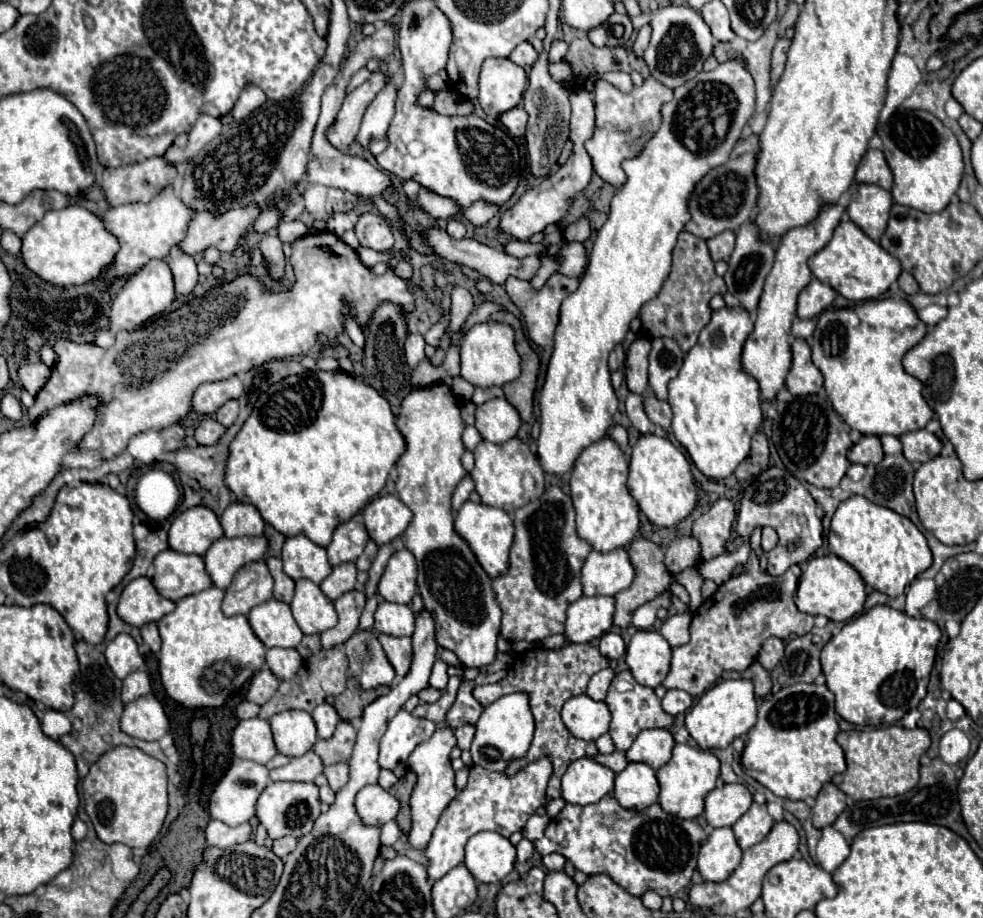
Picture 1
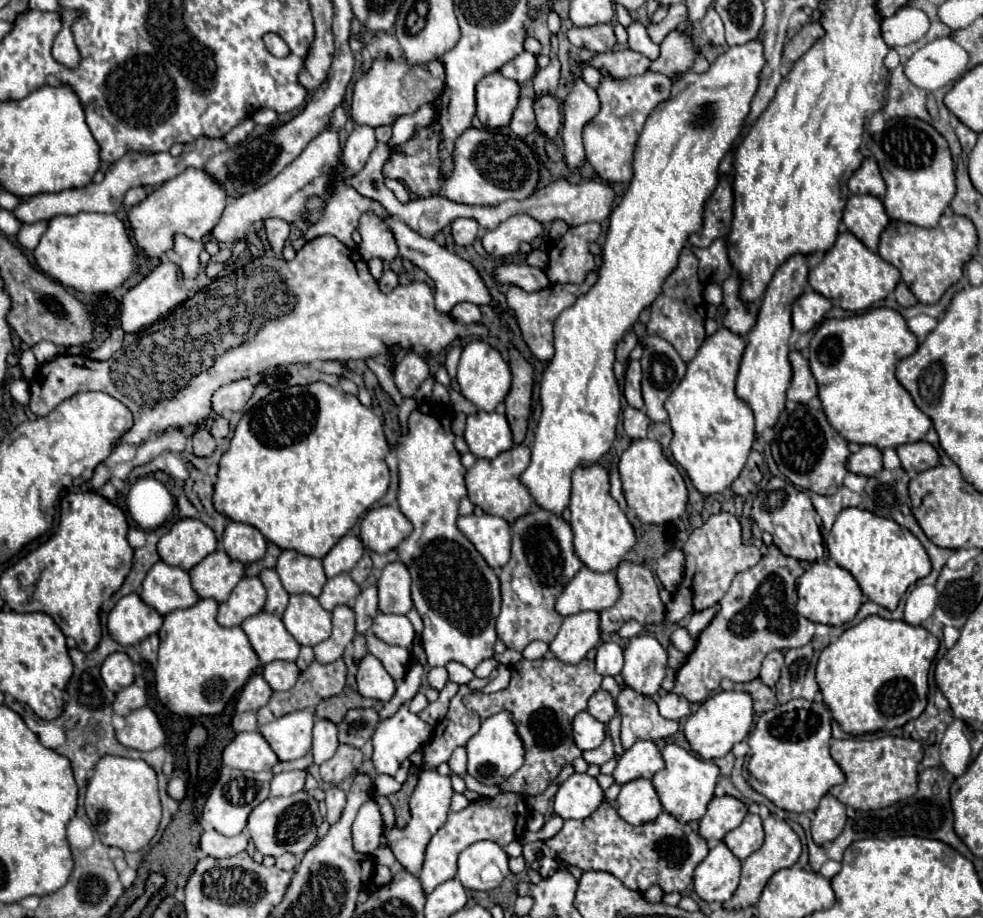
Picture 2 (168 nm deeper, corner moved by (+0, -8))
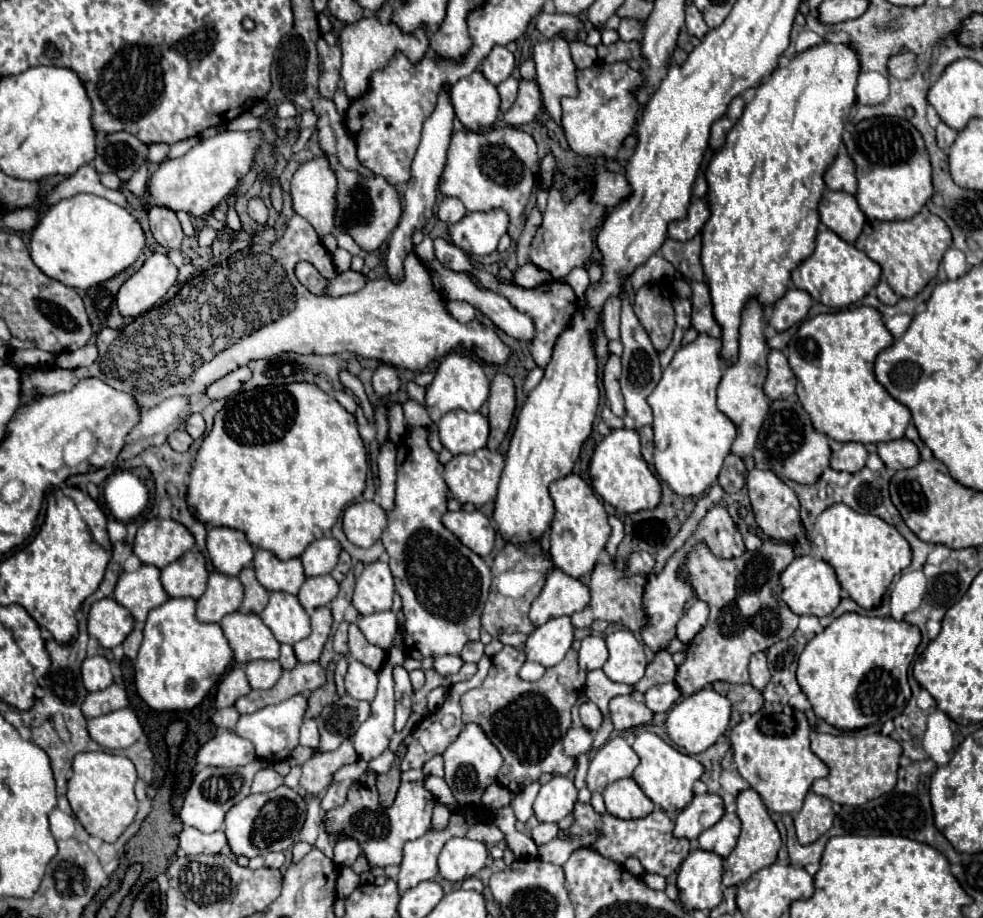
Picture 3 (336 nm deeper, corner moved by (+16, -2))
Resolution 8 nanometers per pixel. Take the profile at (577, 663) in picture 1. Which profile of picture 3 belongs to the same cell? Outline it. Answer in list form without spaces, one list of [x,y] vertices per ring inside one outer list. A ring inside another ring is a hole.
[[[504,647],[492,657],[492,667],[486,681],[464,693],[460,699],[462,721],[482,727],[486,737],[504,757],[504,765],[498,775],[498,783],[520,793],[526,785],[538,781],[540,775],[568,775],[576,761],[564,755],[562,739],[572,725],[570,709],[578,701],[586,683],[586,673],[578,667],[578,653],[570,649],[562,663],[546,669],[540,681],[528,683],[518,679],[518,669],[524,663],[524,653],[514,647]]]

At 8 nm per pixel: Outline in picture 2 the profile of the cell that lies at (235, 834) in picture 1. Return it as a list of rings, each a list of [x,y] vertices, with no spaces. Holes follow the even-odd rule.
[[[199,819],[199,823],[202,827],[207,827],[204,833],[202,833],[202,841],[200,841],[200,851],[202,855],[210,855],[210,857],[232,857],[240,851],[246,849],[248,845],[248,837],[244,833],[236,835],[236,837],[226,837],[226,835],[220,835],[210,823],[206,823],[204,819]]]

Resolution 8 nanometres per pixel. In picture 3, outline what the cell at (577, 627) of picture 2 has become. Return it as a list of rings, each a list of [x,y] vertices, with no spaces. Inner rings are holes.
[[[556,617],[536,627],[524,645],[526,661],[536,661],[544,667],[558,665],[574,641],[574,627],[570,617]]]

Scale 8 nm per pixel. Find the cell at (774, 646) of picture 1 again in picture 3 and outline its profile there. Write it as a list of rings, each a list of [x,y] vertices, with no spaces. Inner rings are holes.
[[[754,653],[748,669],[750,669],[750,685],[756,687],[758,691],[762,691],[770,681],[770,673],[768,673],[768,665],[766,665],[766,653]]]

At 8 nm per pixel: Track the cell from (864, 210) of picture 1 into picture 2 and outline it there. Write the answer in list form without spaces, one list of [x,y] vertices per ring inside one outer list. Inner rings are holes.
[[[850,195],[844,207],[844,225],[854,233],[868,249],[876,251],[880,235],[888,225],[888,215],[878,197]]]

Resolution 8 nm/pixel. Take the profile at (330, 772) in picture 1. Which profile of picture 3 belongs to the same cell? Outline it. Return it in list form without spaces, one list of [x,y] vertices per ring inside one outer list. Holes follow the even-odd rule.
[[[312,797],[308,801],[308,817],[306,817],[306,823],[300,831],[300,841],[306,841],[310,845],[314,845],[318,833],[320,833],[320,827],[322,827],[322,815],[320,815],[320,801],[316,797]]]

